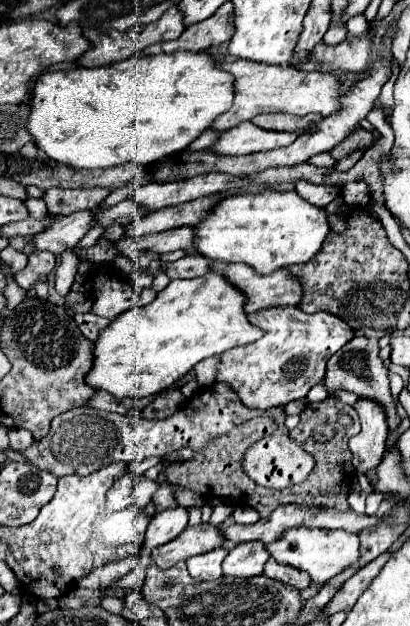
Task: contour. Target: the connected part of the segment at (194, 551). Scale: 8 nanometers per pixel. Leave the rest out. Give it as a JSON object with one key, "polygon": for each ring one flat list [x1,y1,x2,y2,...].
{"polygon":[[198,524,198,526,188,526,182,536,176,536,174,540,158,546,152,550,152,560,156,568,168,570,180,560,188,560,192,556,204,554,208,550,214,550,222,546,222,540,218,536,218,528,212,524]]}

